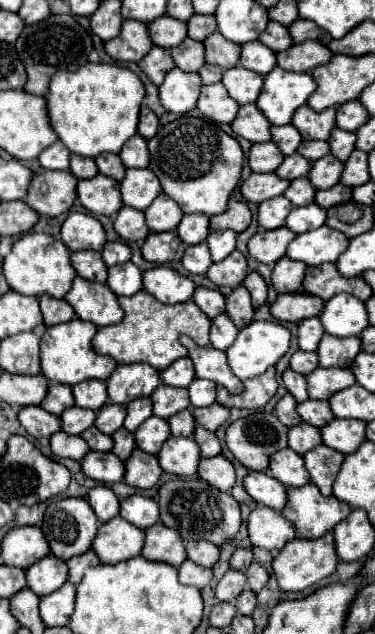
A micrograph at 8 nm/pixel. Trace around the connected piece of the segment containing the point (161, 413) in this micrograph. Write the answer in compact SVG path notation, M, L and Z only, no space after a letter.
M159 385L151 393L151 401L153 401L153 415L169 419L171 415L189 407L189 393L187 389L181 389L181 387Z

